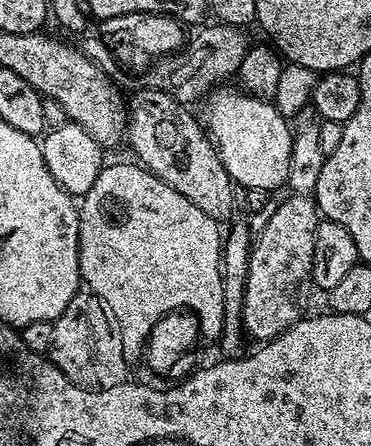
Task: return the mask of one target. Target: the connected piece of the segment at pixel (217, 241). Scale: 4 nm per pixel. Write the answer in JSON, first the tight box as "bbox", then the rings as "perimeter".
{"bbox":[79,163,224,358],"perimeter":[[[109,163],[98,174],[98,178],[94,178],[94,186],[90,186],[88,193],[79,201],[81,281],[86,285],[89,293],[103,300],[103,304],[110,313],[111,319],[118,325],[118,339],[121,342],[125,357],[132,358],[132,356],[138,355],[139,352],[141,355],[145,351],[152,328],[166,313],[177,310],[187,310],[197,316],[200,320],[200,334],[205,341],[207,339],[212,340],[212,342],[219,341],[224,329],[224,299],[222,298],[222,278],[220,277],[222,271],[221,225],[217,221],[211,220],[206,214],[202,214],[202,210],[198,210],[198,206],[194,206],[194,202],[190,202],[185,196],[178,194],[178,190],[166,186],[166,182],[162,182],[153,172],[148,171],[143,166],[132,164]]]}

